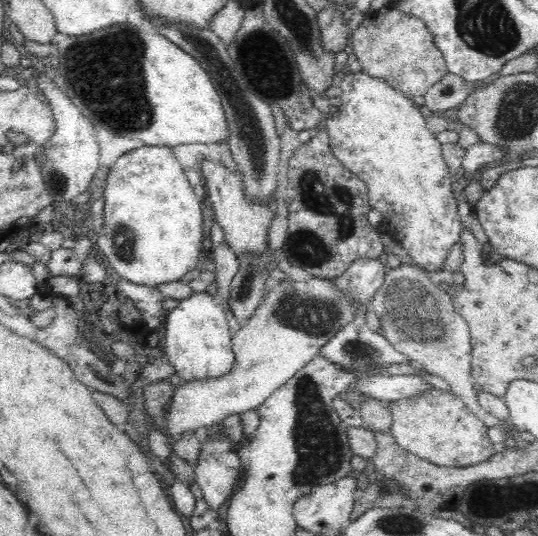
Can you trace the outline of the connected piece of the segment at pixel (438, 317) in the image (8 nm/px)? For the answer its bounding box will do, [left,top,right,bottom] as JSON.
[369,263,499,428]

